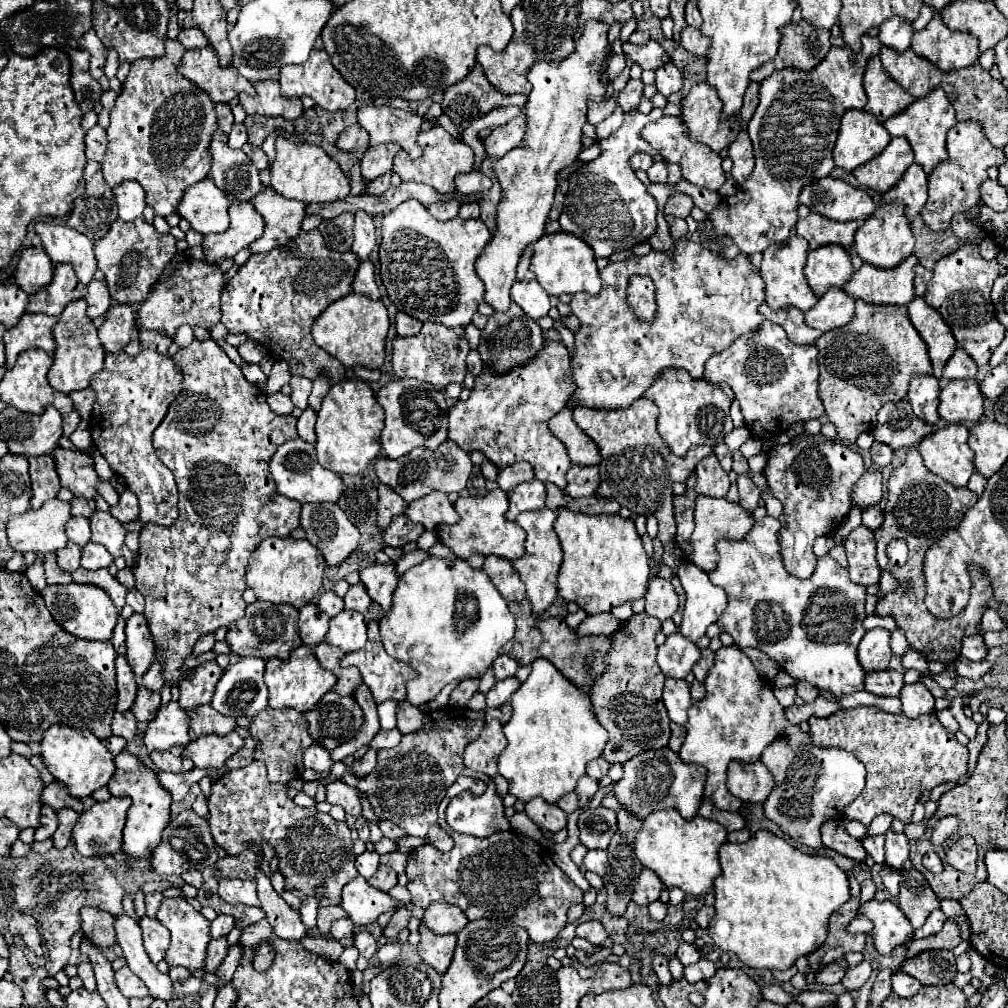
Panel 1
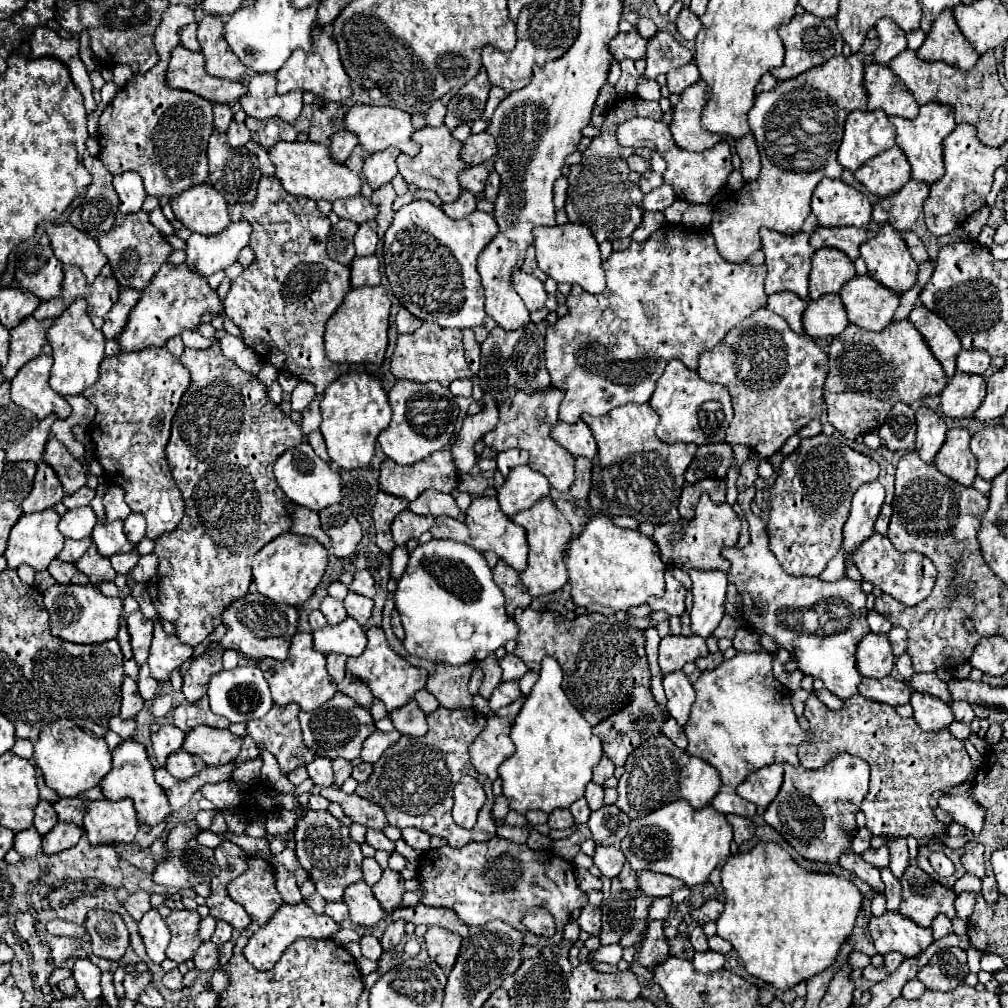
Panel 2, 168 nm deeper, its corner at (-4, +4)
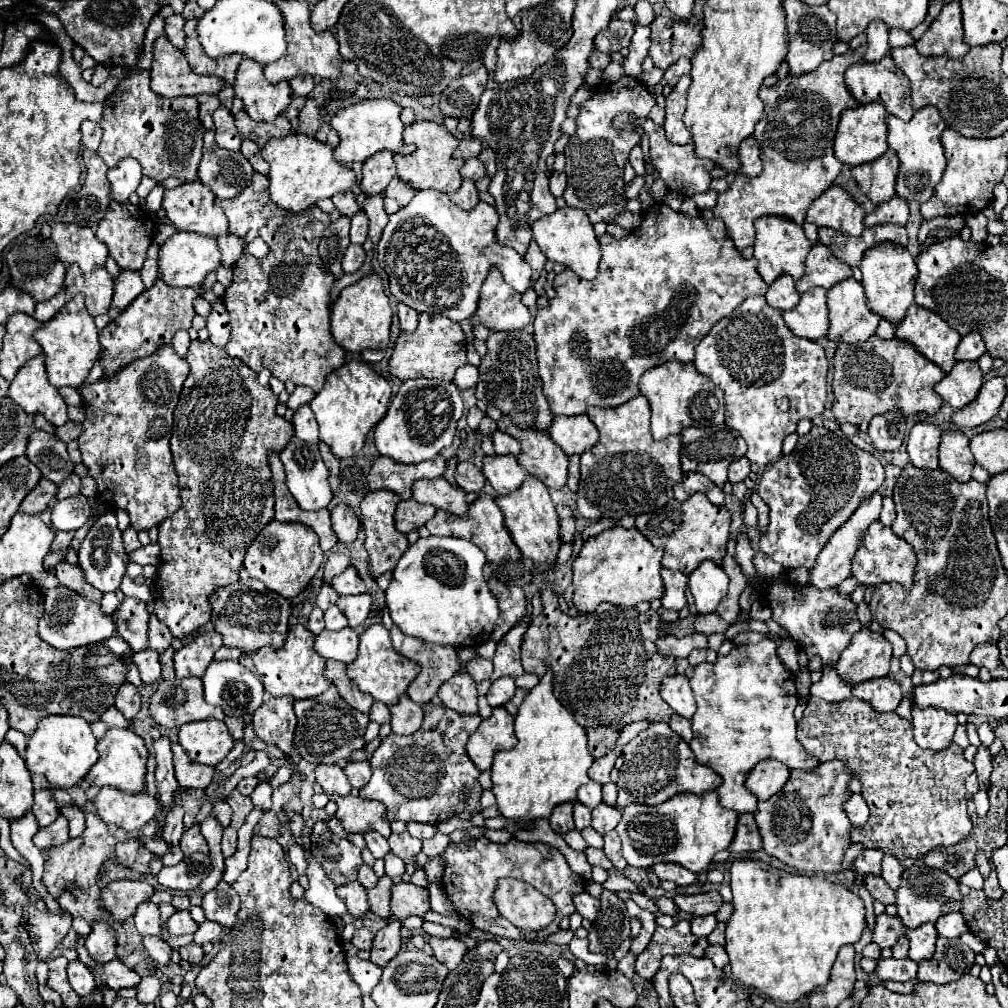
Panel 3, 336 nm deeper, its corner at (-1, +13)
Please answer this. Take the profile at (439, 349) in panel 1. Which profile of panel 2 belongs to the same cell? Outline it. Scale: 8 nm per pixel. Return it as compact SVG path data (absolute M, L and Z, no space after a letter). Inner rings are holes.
M422 322L422 326L412 334L398 334L394 354L390 358L390 372L400 380L430 382L436 380L442 386L450 386L452 380L472 378L472 370L464 358L462 330L442 328L436 322Z

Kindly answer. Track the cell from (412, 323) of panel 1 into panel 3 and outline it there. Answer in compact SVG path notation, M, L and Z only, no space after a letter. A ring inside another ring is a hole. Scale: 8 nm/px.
M397 305L397 315L399 315L399 323L401 323L401 331L413 333L417 329L417 317L419 313L415 309L409 309L407 305Z

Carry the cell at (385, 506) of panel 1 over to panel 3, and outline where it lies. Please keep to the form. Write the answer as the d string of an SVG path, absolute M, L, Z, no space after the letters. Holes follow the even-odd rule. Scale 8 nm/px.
M369 491L361 501L361 523L365 529L365 549L367 549L367 563L371 577L379 577L385 571L395 569L399 557L409 547L407 537L395 529L393 513L401 499L393 491Z

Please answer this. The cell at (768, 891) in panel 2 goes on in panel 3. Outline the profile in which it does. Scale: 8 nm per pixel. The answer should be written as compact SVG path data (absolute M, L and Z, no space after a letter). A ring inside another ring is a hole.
M741 859L731 865L731 891L735 913L727 925L725 951L733 977L747 987L759 989L771 1001L795 1003L829 981L831 965L843 945L853 945L865 929L865 907L857 893L827 879L789 875L763 861Z

